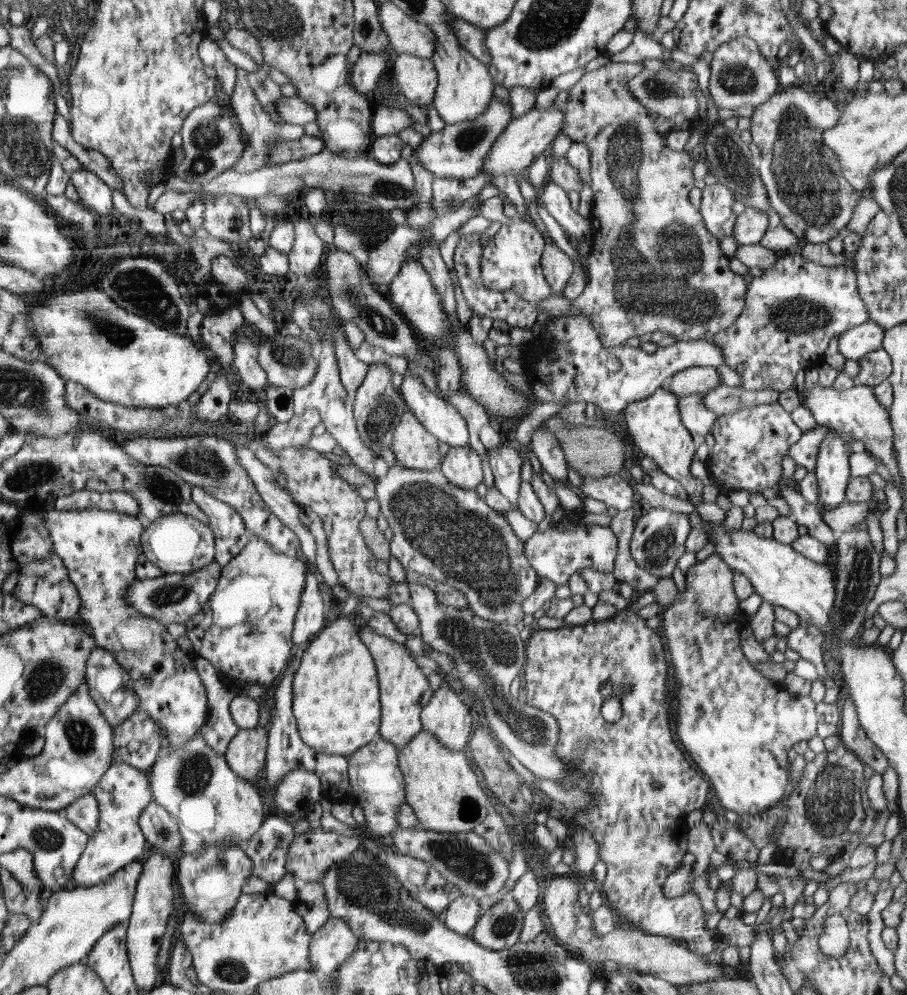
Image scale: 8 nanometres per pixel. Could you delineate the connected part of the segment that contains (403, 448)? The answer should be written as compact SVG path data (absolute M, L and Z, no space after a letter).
M409 411L395 428L391 449L397 462L410 469L431 471L440 464L438 439Z

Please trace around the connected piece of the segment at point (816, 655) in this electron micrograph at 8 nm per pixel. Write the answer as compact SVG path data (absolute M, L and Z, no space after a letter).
M809 625L808 628L792 629L787 638L787 646L794 650L801 658L814 664L819 677L826 675L826 666L824 666L823 644L825 636L816 627Z

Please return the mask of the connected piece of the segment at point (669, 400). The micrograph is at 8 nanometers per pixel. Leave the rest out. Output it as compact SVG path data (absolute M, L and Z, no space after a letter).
M660 387L650 396L631 402L625 409L622 424L627 426L628 434L632 435L636 446L648 458L652 458L662 472L677 480L686 489L689 506L701 504L704 483L690 473L690 464L695 453L694 440L691 432L682 425L678 396L664 387Z

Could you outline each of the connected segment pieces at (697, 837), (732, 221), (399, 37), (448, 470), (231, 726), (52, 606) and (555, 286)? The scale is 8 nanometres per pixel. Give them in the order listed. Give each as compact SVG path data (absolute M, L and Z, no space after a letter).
M701 822L689 829L687 836L688 853L695 856L693 873L698 876L708 876L708 866L710 866L710 853L715 850L710 826Z
M722 184L706 185L702 190L700 215L710 234L719 240L733 236L737 218L732 210L733 203L732 192Z
M392 1L381 2L378 18L394 54L406 53L433 60L435 34Z
M450 447L441 466L448 480L465 489L477 488L482 482L482 462L476 450L467 447Z
M198 654L194 656L195 670L202 680L202 685L206 687L207 693L207 717L201 729L208 746L226 761L228 744L240 729L234 722L229 709L231 700L237 694L232 688L222 684L224 679L211 662Z
M56 553L46 557L45 560L32 561L22 566L12 594L17 601L38 608L45 617L58 622L75 617L81 608L80 593L70 580L63 560Z
M548 239L542 254L543 274L552 290L561 294L574 274L574 264L570 256Z

